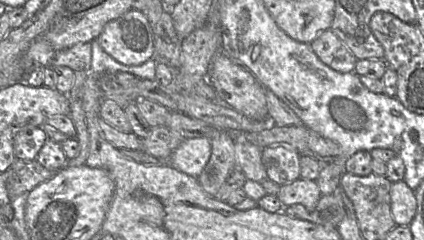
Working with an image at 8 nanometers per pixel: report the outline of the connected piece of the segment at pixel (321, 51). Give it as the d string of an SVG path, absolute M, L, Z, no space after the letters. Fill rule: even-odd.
M331 30L322 31L310 45L319 59L333 70L354 72L358 59Z

